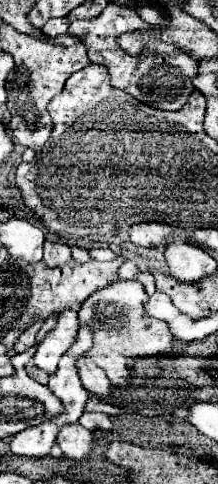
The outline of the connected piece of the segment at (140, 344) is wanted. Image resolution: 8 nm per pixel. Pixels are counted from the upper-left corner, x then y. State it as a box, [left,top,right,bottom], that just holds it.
[77,280,173,386]

